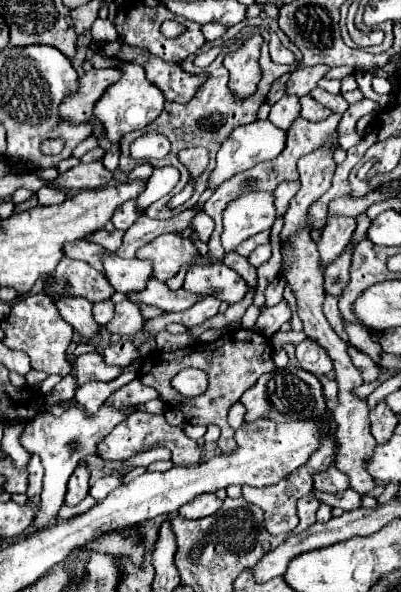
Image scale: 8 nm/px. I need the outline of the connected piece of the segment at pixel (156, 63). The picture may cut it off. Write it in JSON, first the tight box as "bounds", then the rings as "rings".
{"bounds":[117,46,209,104],"rings":[[[121,46],[121,52],[117,58],[141,64],[147,72],[149,82],[153,82],[169,102],[179,102],[185,104],[197,94],[197,90],[205,84],[209,78],[207,74],[191,74],[185,72],[179,64],[167,64],[157,56],[151,56],[147,50],[137,50],[129,46]]]}

